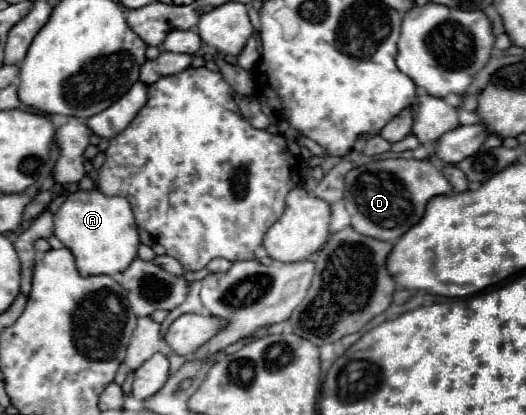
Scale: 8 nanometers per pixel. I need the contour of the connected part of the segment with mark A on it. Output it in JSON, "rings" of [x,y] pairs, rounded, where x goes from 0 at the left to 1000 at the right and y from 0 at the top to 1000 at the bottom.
{"rings":[[[188,455],[143,460],[101,518],[105,571],[143,614],[146,653],[165,663],[219,663],[260,619],[264,561],[253,508],[234,475],[203,475]]]}

